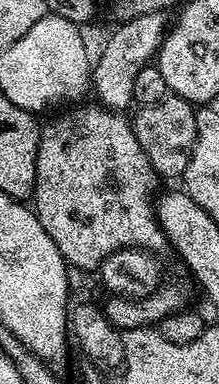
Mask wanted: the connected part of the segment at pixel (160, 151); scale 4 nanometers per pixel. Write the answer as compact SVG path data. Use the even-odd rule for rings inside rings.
M170 93L164 101L156 101L156 105L138 107L135 112L135 115L132 115L132 126L136 141L140 141L140 149L144 149L154 174L163 180L174 179L177 175L178 178L185 176L198 132L195 104Z

